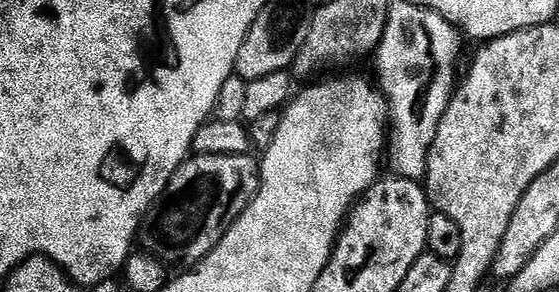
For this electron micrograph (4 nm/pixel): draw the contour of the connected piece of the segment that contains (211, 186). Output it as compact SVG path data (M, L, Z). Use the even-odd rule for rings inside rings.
M199 154L187 157L181 168L172 176L172 180L166 186L159 198L154 202L154 207L142 220L140 242L147 251L159 258L161 262L171 267L193 268L205 260L220 244L220 240L232 228L232 224L248 208L248 204L256 196L262 180L260 162L257 157L245 154L244 156L208 156Z

